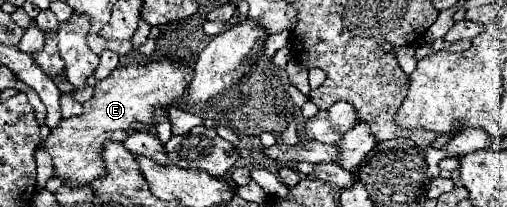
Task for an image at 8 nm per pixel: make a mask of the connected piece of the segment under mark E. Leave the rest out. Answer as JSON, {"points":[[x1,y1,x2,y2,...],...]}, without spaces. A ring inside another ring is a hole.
{"points":[[170,60,116,66,106,80,96,84,94,96,84,104,84,112,80,116,62,120,44,140,42,150,52,156,54,178,64,178,64,184,86,186,94,178,104,176,104,140,110,138,114,142,124,142,128,134,138,130,138,124,156,124,156,118,152,114,154,106,160,104,166,110,168,106,172,106,172,102,178,102,190,80,192,68]]}

